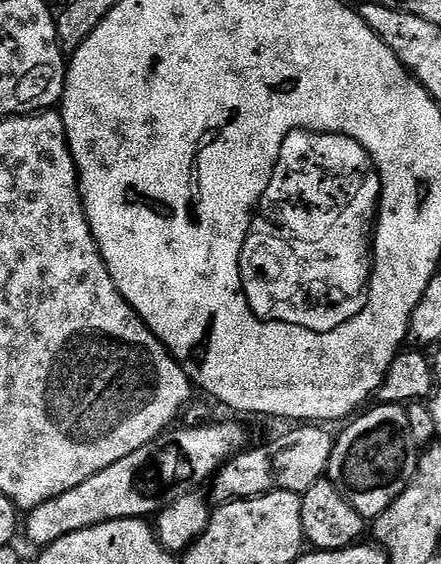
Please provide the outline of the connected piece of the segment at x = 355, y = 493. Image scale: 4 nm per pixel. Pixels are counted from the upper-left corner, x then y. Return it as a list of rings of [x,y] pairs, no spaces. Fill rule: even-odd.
[[[378,403],[375,406],[375,409],[367,408],[361,415],[355,416],[349,422],[351,425],[342,434],[340,432],[337,434],[328,470],[329,480],[346,494],[348,503],[356,507],[360,516],[367,519],[378,517],[384,511],[388,511],[392,503],[396,503],[396,499],[416,475],[420,456],[420,446],[415,443],[412,435],[409,412],[401,405]]]

